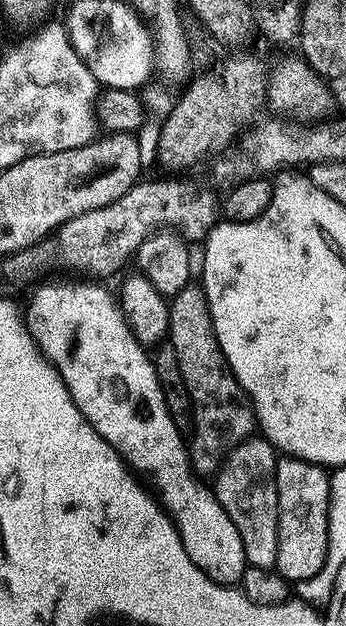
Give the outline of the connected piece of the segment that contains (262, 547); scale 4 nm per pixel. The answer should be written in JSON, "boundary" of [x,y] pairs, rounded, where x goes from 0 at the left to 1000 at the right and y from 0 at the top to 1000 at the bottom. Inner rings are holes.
{"boundary":[[[723,698],[668,722],[618,765],[624,799],[665,819],[665,832],[688,843],[723,906],[795,907],[803,890],[801,732],[798,716],[772,701]]]}

